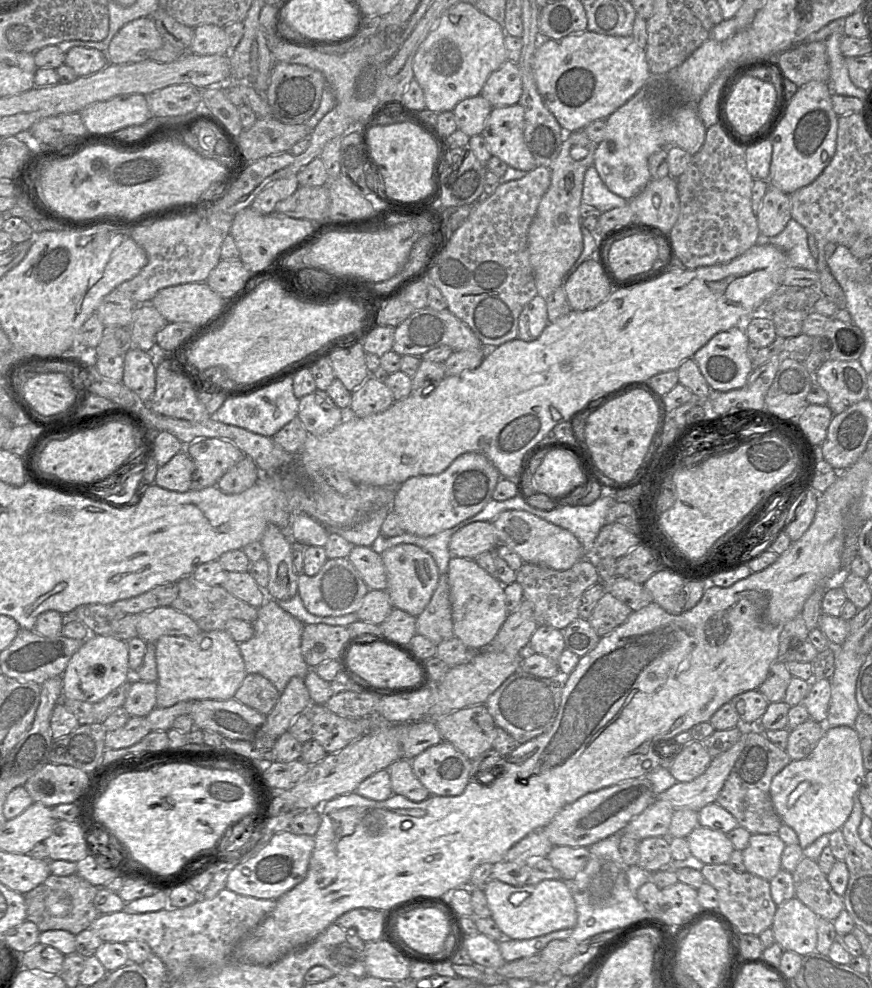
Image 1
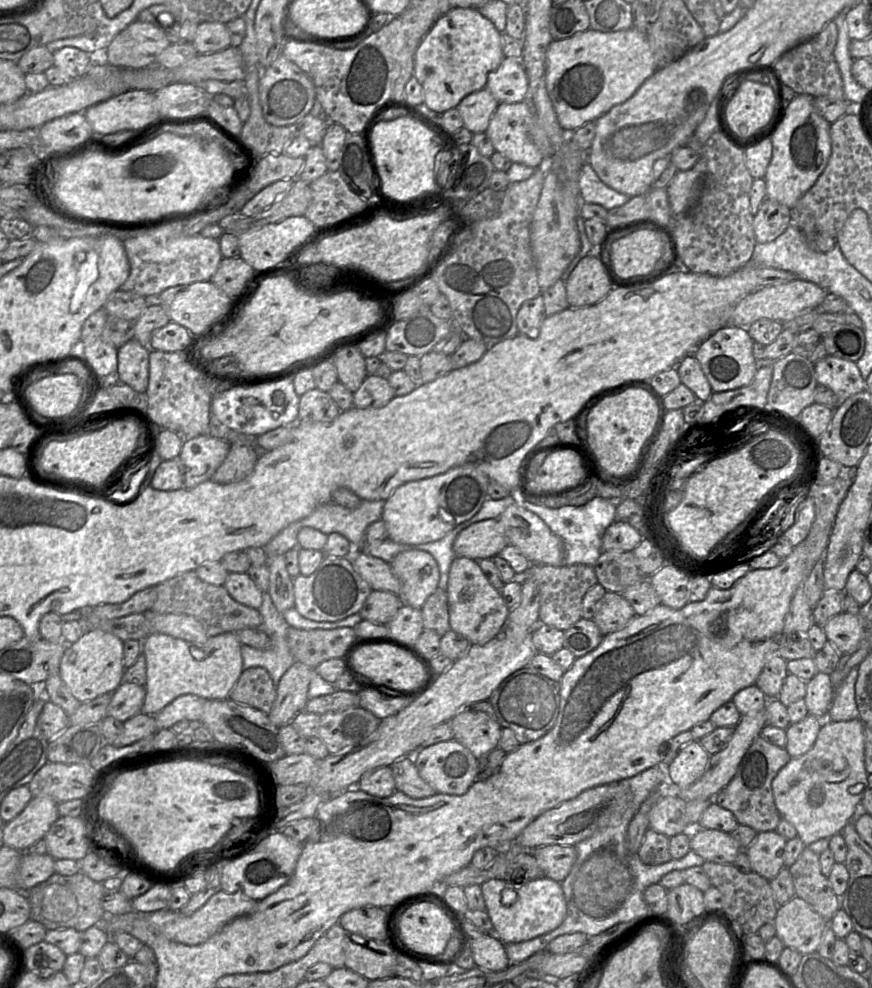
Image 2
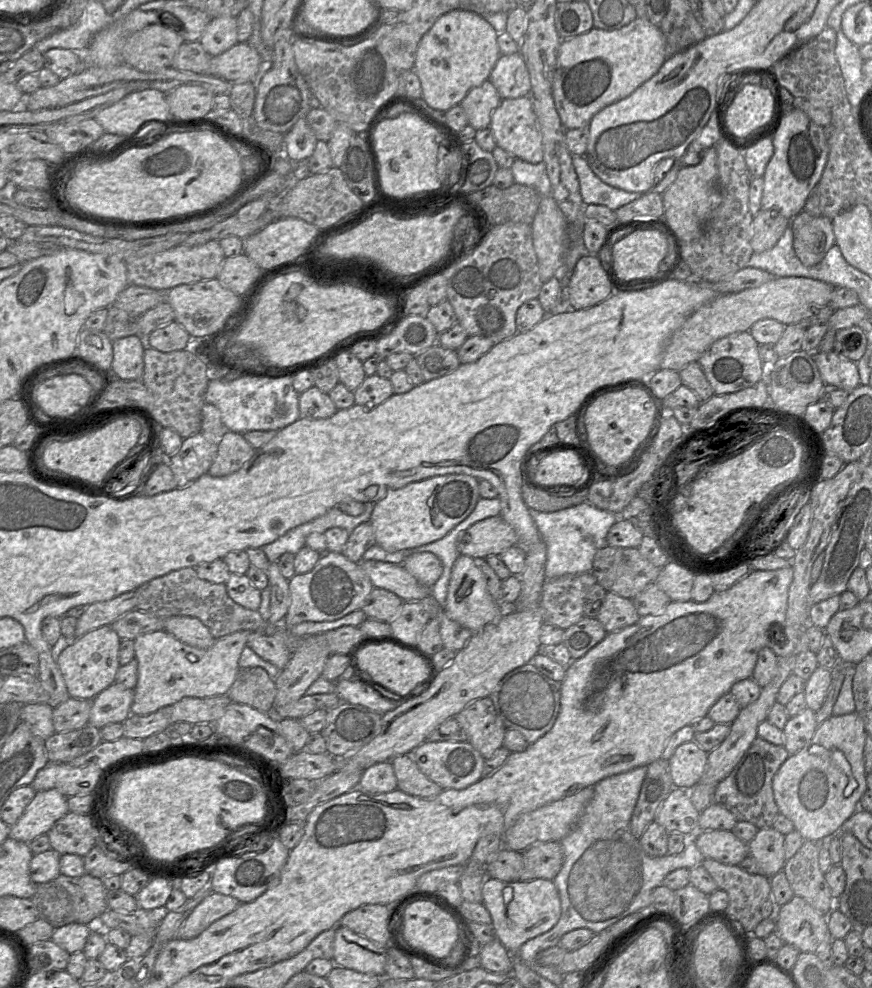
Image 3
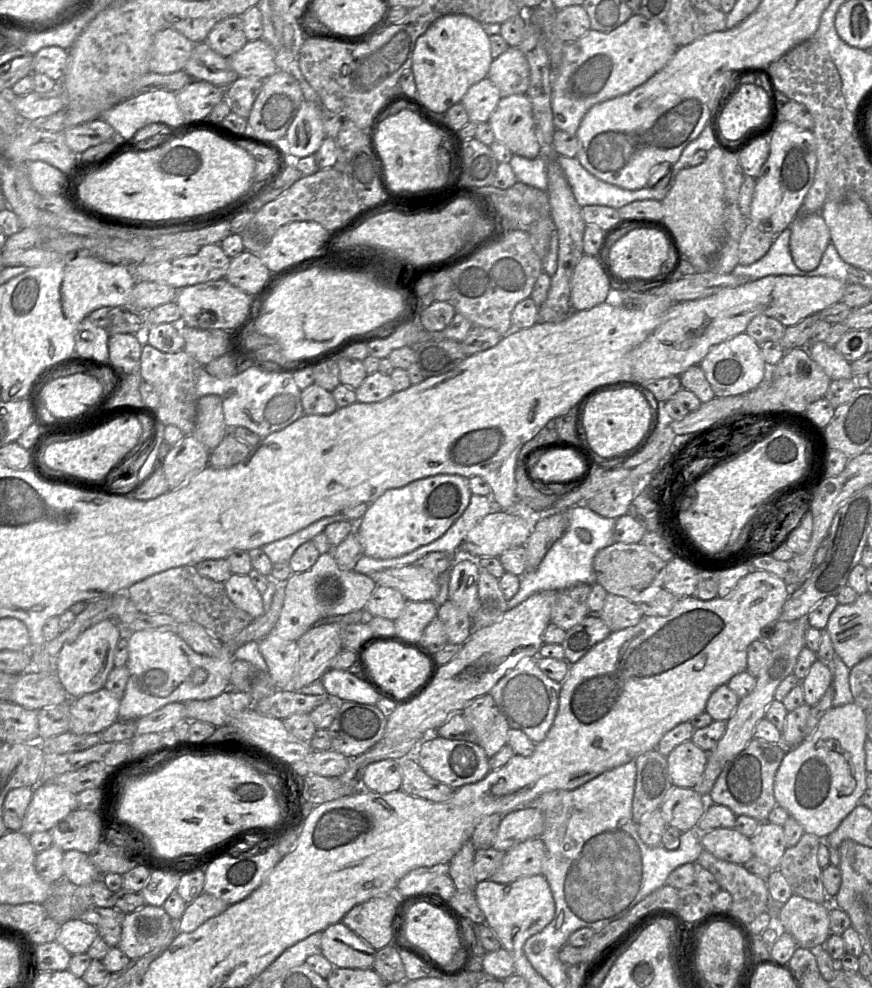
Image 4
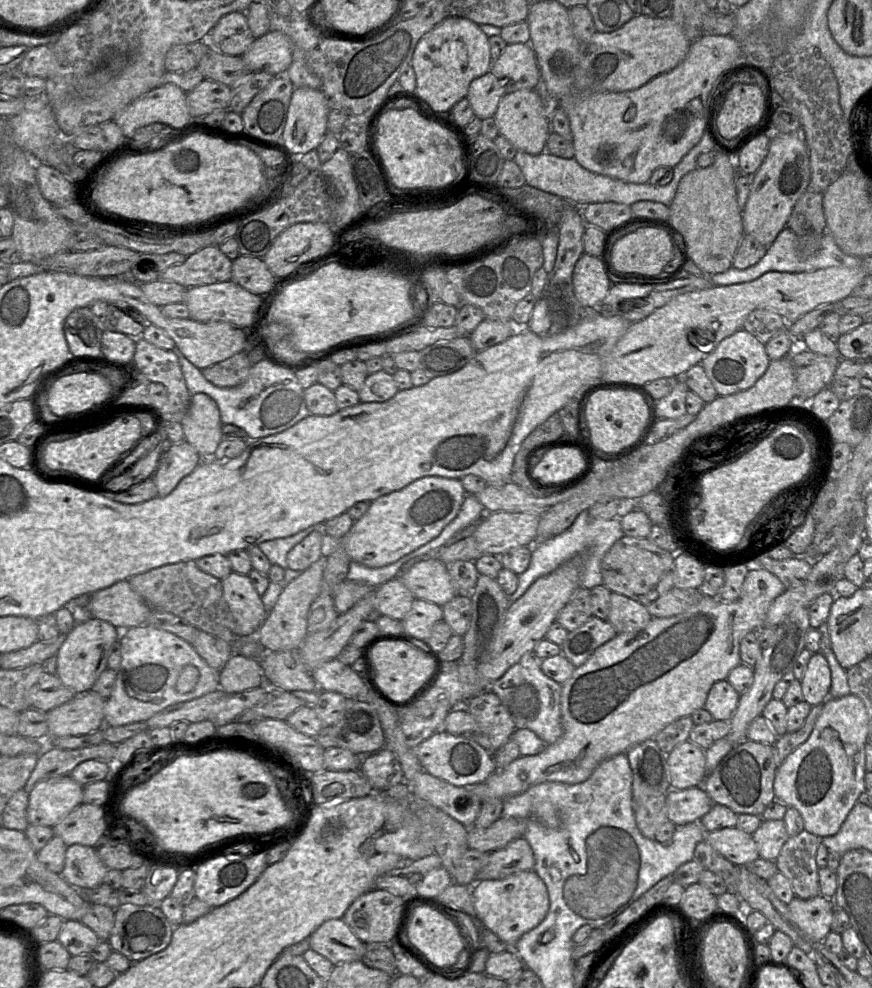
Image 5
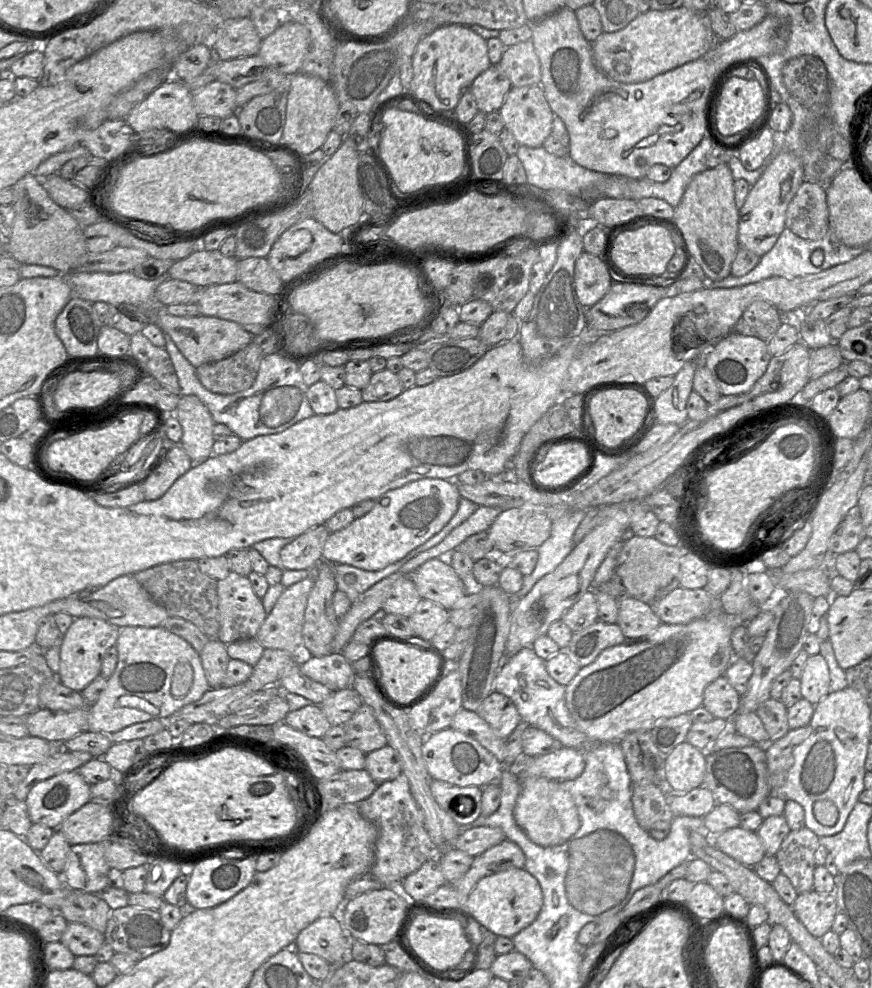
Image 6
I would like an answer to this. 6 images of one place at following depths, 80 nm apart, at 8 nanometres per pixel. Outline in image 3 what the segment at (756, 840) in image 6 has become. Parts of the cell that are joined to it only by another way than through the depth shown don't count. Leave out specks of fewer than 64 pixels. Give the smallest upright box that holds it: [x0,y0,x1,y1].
[694,831,749,865]

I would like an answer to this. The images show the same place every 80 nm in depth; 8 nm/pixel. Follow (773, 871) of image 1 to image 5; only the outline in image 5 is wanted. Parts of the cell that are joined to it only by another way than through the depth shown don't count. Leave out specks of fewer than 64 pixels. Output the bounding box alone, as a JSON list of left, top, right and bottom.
[752,820,789,861]

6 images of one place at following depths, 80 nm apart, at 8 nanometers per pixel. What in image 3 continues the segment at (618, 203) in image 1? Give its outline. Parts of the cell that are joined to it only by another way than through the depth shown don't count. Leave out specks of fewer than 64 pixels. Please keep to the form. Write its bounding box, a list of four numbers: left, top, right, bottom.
[572,154,643,210]

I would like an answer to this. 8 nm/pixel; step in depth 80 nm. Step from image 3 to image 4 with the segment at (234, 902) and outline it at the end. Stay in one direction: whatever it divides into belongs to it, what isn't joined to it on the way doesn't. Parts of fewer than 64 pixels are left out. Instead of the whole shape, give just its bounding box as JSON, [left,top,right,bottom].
[178,892,229,934]

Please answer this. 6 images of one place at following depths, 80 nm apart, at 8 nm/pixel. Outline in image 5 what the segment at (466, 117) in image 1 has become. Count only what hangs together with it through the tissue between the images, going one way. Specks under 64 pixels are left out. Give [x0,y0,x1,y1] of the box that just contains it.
[466,71,506,120]

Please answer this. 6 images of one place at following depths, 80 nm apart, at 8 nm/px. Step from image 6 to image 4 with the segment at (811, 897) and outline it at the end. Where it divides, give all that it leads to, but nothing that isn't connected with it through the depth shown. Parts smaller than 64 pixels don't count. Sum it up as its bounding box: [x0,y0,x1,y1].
[777,896,830,951]

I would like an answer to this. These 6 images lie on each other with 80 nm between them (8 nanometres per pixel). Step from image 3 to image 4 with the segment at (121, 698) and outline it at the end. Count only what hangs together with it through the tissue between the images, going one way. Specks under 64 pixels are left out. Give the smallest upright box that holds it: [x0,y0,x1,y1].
[70,688,121,734]

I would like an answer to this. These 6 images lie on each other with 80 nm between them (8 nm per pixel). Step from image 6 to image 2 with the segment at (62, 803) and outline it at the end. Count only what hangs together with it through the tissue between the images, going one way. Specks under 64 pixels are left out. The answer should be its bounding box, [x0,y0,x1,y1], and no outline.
[3,796,60,852]

